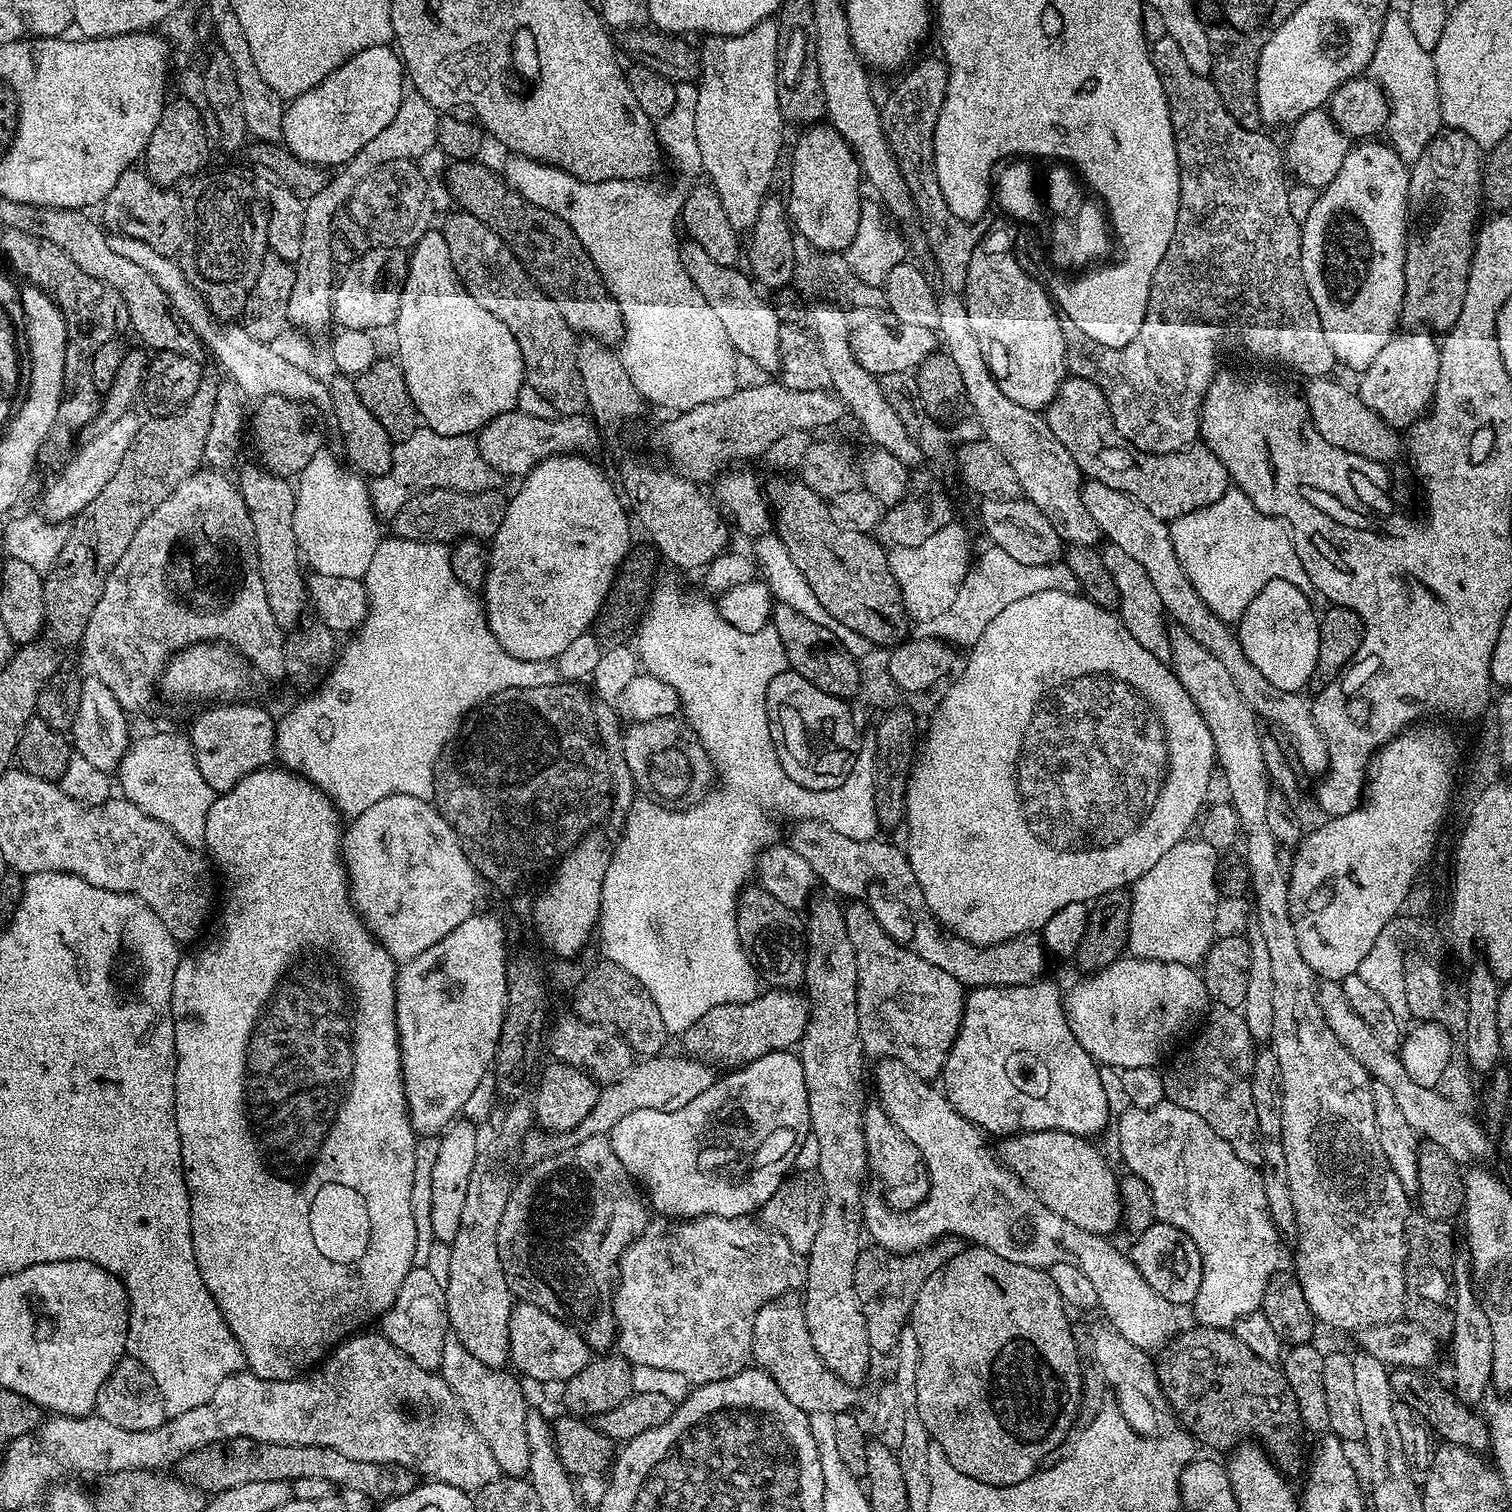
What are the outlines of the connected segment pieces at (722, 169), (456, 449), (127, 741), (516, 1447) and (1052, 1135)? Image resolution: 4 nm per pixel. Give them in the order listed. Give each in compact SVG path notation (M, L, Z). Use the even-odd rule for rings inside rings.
M769 18L758 22L758 26L754 26L750 30L746 30L737 36L725 36L723 38L705 39L704 48L699 49L701 73L698 77L698 87L696 90L696 109L694 110L694 131L698 134L698 150L702 150L701 169L706 173L707 179L715 188L718 198L722 198L722 207L726 209L726 218L730 218L730 226L734 226L734 230L738 234L747 233L754 225L758 218L759 207L762 206L764 197L769 195L772 184L772 175L776 172L776 163L780 160L780 147L784 144L784 128L786 129L786 121L782 113L780 113L780 103L778 102L778 82L776 75L778 74L778 34L780 33L779 23L775 19Z
M420 426L414 434L410 434L410 438L399 441L392 454L389 472L375 477L370 484L372 509L380 518L396 516L406 501L420 492L429 492L431 488L491 492L497 487L498 474L484 461L479 443L472 436L447 436Z
M87 675L82 681L78 717L72 723L70 740L75 753L84 756L91 765L106 773L113 773L123 760L132 744L128 728L128 714L124 711L106 684L94 675Z
M455 1338L444 1343L438 1372L451 1386L452 1393L458 1398L474 1430L482 1434L482 1442L490 1446L490 1454L494 1454L494 1462L498 1462L501 1473L527 1477L530 1446L526 1442L526 1418L530 1415L530 1408L524 1401L524 1392L518 1382L520 1380L511 1371L491 1368L478 1362L478 1358L474 1358L474 1354L470 1354L470 1350L466 1350L466 1346L462 1346Z
M1021 1132L1001 1139L1002 1162L1054 1214L1082 1230L1108 1236L1122 1224L1120 1181L1091 1139L1069 1132Z

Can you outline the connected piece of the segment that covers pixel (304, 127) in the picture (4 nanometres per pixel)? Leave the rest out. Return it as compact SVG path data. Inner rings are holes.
M383 44L382 46L370 46L358 54L354 54L318 86L306 90L306 94L295 97L287 105L286 118L282 122L284 138L283 147L289 152L293 152L300 160L305 160L308 164L318 164L321 166L339 166L345 164L370 138L375 138L381 130L386 130L390 126L390 121L394 119L394 114L398 114L398 106L402 106L406 95L406 73L404 61L400 59L399 51L395 47Z

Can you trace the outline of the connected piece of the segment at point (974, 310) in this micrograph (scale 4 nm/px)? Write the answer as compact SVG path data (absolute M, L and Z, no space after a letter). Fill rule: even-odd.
M1006 229L985 231L976 243L974 254L970 254L962 299L970 314L970 327L982 346L982 358L986 358L986 366L990 366L994 382L998 382L998 390L1002 390L1002 394L1006 394L1010 402L1018 402L1018 406L1044 410L1058 394L1060 384L1066 379L1064 335L1060 325L1062 316L1046 288L1036 281L1039 279L1021 264L1016 261L1012 236Z

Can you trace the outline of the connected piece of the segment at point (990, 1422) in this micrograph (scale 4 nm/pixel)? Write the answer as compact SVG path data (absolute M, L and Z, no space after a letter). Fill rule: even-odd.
M979 1246L965 1247L940 1268L932 1269L926 1282L922 1282L922 1290L918 1290L918 1298L914 1302L910 1317L910 1326L918 1338L920 1351L920 1362L916 1366L914 1377L916 1412L920 1415L925 1430L932 1435L931 1439L942 1446L948 1460L962 1474L974 1478L980 1484L993 1484L995 1488L1022 1484L1026 1478L1030 1478L1038 1471L1049 1459L1047 1456L1064 1439L1069 1439L1068 1431L1080 1412L1080 1391L1084 1388L1084 1380L1080 1377L1080 1352L1076 1349L1076 1336L1072 1333L1068 1315L1070 1312L1062 1294L1058 1294L1058 1286L1054 1286L1045 1269L1010 1262L1010 1258L1002 1258L1002 1254L994 1254L994 1250L986 1250Z

